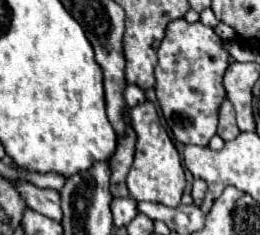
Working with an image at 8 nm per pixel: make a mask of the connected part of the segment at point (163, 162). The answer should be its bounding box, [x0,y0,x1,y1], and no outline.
[126,101,186,207]

